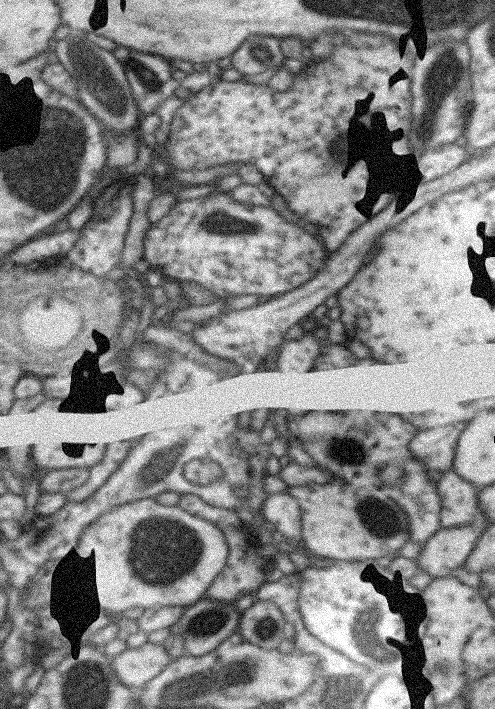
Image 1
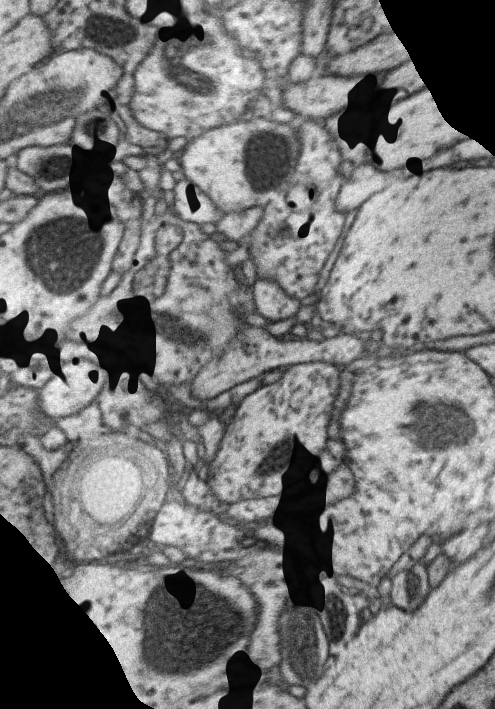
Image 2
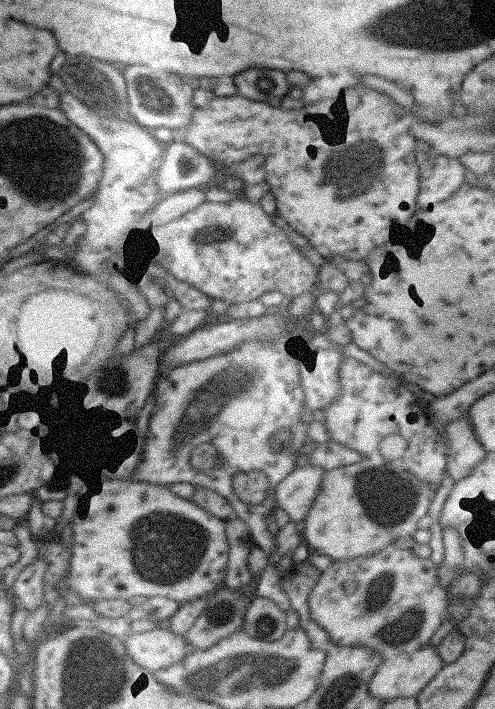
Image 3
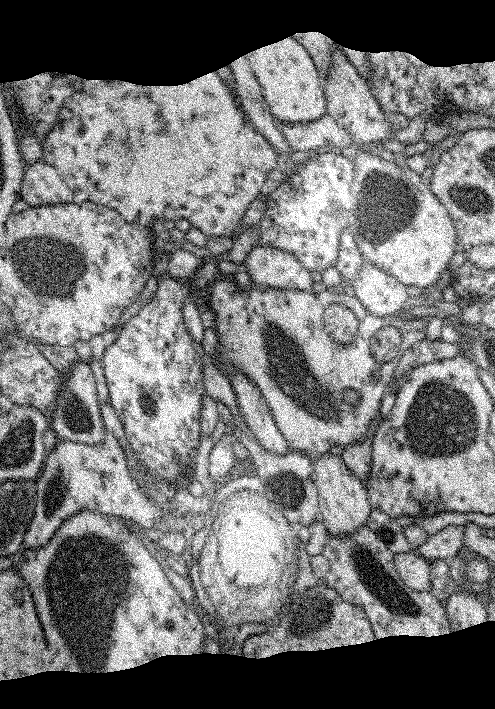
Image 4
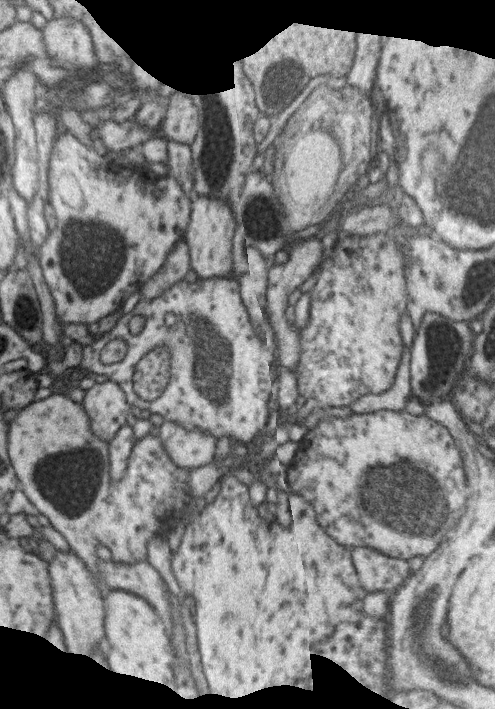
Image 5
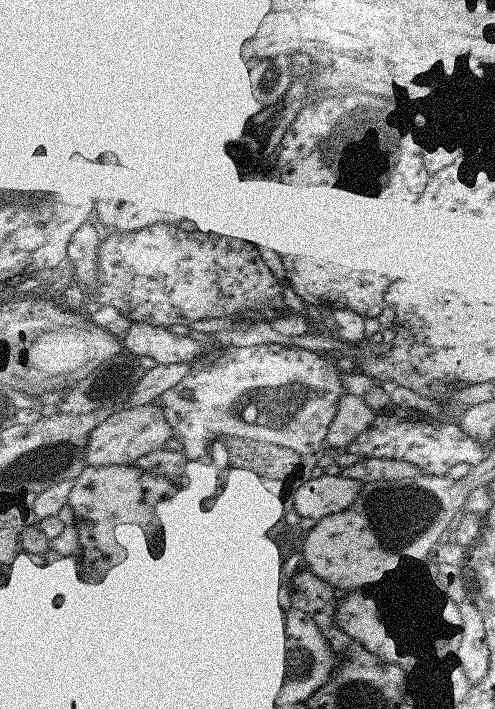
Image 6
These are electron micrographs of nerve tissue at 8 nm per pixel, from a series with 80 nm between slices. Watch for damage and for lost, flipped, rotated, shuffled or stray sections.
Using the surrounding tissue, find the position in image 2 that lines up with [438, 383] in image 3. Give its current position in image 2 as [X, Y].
[374, 209]

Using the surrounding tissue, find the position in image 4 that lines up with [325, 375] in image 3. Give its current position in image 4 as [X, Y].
[269, 274]

